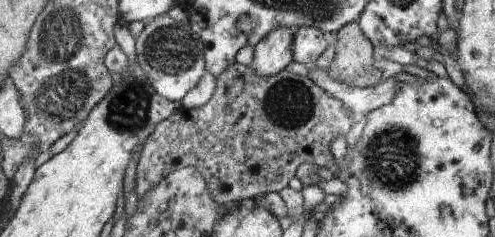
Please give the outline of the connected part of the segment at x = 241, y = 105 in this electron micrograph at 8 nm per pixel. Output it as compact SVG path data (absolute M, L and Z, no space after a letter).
M238 62L219 73L215 94L206 105L194 109L183 107L180 112L158 124L155 133L143 145L138 161L135 187L138 199L144 199L171 173L188 166L194 166L194 169L205 174L212 197L222 205L231 206L246 199L256 199L265 193L281 192L289 181L298 177L298 169L302 169L306 162L333 168L335 160L330 145L350 131L356 120L352 113L340 99L322 89L309 75L302 76L284 69L276 75L260 77L251 66L246 67Z

